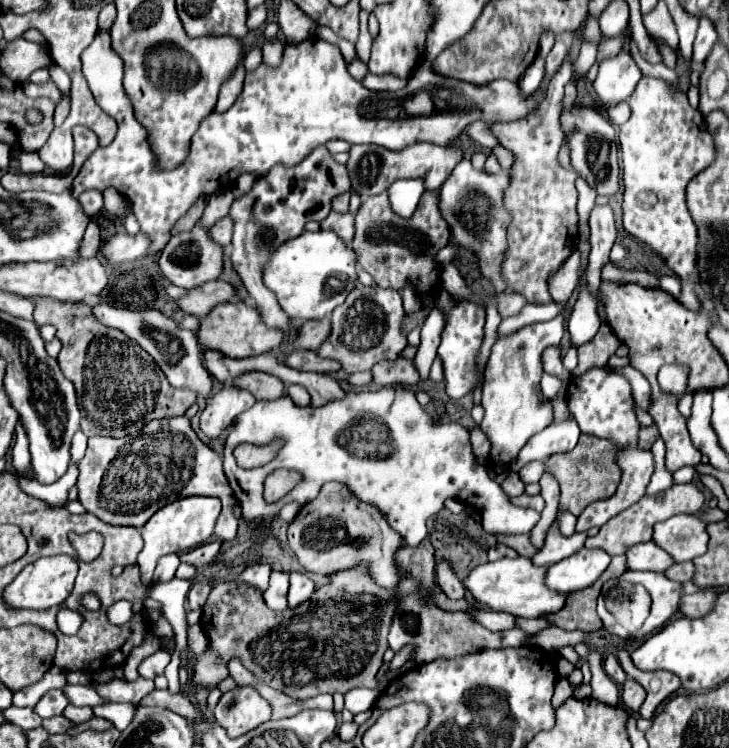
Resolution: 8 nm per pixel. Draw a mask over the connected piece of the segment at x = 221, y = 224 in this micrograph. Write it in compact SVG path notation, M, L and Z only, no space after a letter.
M229 216L221 218L219 222L215 222L211 228L209 228L209 236L221 244L221 246L229 246L231 244L231 228L233 228L233 222Z

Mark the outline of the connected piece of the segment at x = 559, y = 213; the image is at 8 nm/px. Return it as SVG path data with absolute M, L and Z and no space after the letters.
M567 60L551 78L547 96L543 102L539 102L537 110L533 110L525 120L499 122L493 126L495 136L517 158L511 168L513 182L505 192L505 206L513 214L513 222L507 228L509 250L503 264L503 278L529 302L541 304L551 302L547 290L549 274L553 274L577 248L579 218L575 180L579 178L579 174L575 170L565 170L557 158L563 142L563 132L559 128L563 88L571 80L571 76L573 68L571 60Z

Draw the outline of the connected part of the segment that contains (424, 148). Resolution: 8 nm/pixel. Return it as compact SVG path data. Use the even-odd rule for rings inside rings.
M415 142L407 146L407 150L387 150L383 146L361 144L351 148L351 158L347 162L347 170L353 182L353 192L359 196L375 196L385 192L387 186L397 178L421 178L425 182L427 192L437 192L443 182L449 178L453 168L463 160L463 148L459 146L439 146L433 142Z

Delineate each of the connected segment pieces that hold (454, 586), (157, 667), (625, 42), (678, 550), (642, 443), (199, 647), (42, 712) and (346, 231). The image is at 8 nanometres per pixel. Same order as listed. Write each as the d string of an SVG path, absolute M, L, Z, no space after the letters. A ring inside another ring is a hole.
M439 560L435 568L437 568L437 584L441 586L441 590L449 598L455 598L455 600L463 598L465 596L465 586L459 580L459 576L457 576L455 568L451 566L451 562L449 560Z
M157 650L155 654L151 654L149 658L145 658L139 666L139 676L143 678L155 678L159 674L163 674L165 666L171 662L171 654L167 650Z
M628 26L624 33L617 39L606 38L602 40L599 44L599 50L597 54L596 63L600 64L603 58L608 58L618 54L623 47L628 47L631 38L631 27Z
M679 514L653 528L653 542L667 550L675 562L687 562L707 552L707 522L699 514Z
M653 426L653 428L643 428L641 432L639 432L639 448L643 448L643 450L651 450L651 446L653 446L653 440L657 438L657 428Z
M195 624L195 626L189 626L189 650L195 652L197 656L201 656L205 652L205 646L207 646L207 636L203 634L203 628L201 624Z
M49 690L35 706L35 712L41 718L55 718L63 712L63 708L67 706L67 698L61 690Z
M331 212L325 220L321 220L321 228L323 230L331 230L335 234L339 234L347 244L351 244L353 234L355 234L355 226L353 226L353 216L347 214L339 214L339 212Z

